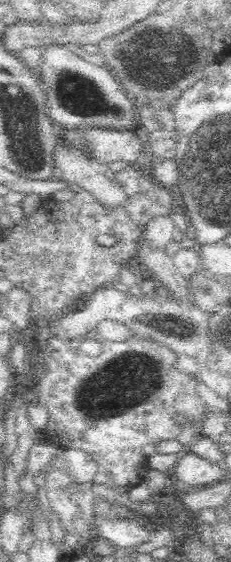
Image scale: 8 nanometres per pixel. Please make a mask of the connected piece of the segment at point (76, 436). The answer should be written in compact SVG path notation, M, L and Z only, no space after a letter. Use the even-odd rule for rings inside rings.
M95 330L73 341L42 339L41 345L41 362L45 372L40 379L32 382L38 392L38 401L33 403L47 411L47 422L39 431L41 439L63 450L85 452L95 466L92 482L123 490L139 485L150 470L148 457L143 455L143 446L179 439L180 430L171 420L171 415L185 413L193 417L193 425L199 425L205 416L203 403L195 393L195 381L189 375L179 373L175 367L175 354L164 345L136 337L130 337L127 342L110 342ZM87 341L95 341L101 347L97 355L87 351Z

